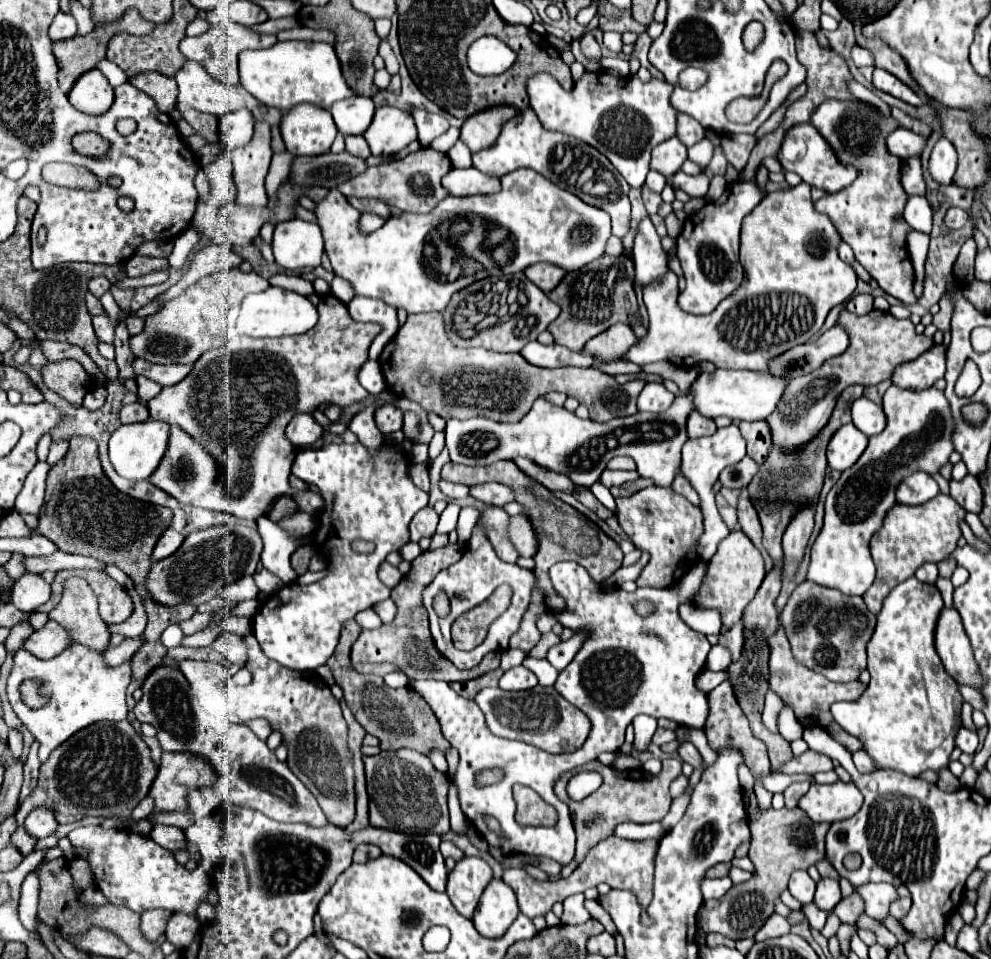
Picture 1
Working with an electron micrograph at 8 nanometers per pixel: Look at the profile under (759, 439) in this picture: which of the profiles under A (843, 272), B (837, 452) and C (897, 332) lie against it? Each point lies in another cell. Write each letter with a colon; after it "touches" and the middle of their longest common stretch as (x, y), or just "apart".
A: apart
B: apart
C: touches (769, 433)

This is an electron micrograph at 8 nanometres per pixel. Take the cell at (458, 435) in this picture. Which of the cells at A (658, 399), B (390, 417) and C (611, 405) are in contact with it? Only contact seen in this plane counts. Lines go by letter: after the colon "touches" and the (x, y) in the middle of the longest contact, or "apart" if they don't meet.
A: touches (657, 412)
B: apart
C: touches (494, 419)

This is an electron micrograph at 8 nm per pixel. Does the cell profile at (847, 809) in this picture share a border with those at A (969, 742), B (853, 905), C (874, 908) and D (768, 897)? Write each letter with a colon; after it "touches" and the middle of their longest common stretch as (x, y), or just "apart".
A: apart
B: apart
C: apart
D: touches (811, 819)

